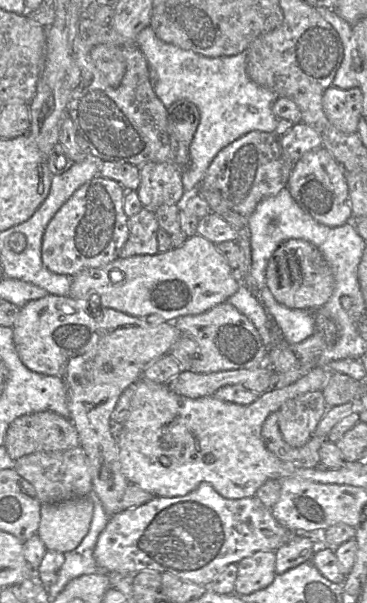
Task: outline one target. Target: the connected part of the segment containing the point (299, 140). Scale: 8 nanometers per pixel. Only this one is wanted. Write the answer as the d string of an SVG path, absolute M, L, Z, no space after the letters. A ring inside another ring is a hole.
M302 122L294 123L292 128L278 139L283 158L292 163L296 163L307 152L322 146L319 134Z

